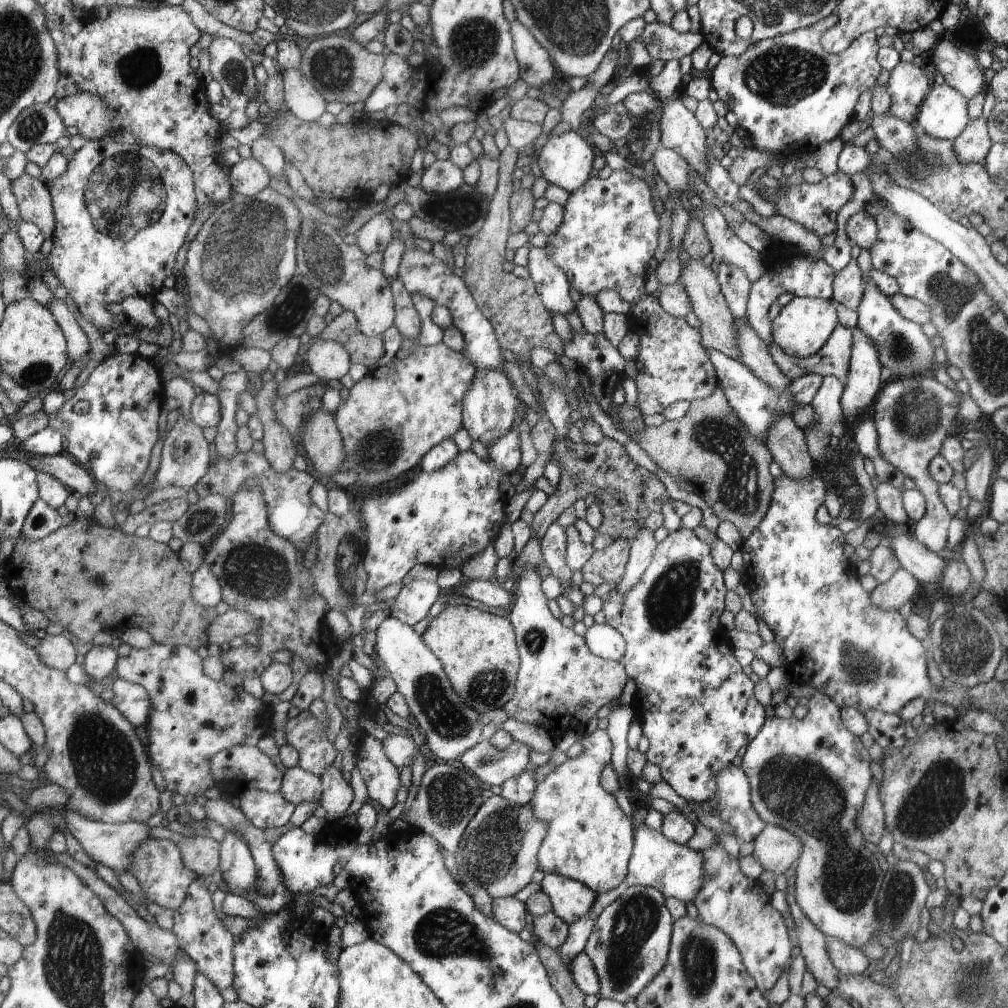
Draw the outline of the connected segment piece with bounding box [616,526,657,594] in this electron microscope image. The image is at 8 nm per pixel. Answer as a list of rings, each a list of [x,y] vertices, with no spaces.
[[[646,526],[642,527],[630,541],[629,559],[625,573],[616,588],[624,594],[639,581],[642,573],[650,566],[657,547],[653,532]]]

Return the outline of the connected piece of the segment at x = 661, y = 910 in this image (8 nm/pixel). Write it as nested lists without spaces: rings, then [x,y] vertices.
[[[632,885],[595,918],[594,930],[590,933],[583,951],[599,975],[600,998],[625,1004],[626,1000],[634,999],[666,964],[674,920],[666,908],[665,900],[666,897],[654,887]]]

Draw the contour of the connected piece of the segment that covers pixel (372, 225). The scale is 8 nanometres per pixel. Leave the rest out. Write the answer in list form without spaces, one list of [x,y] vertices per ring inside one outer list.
[[[383,213],[374,215],[362,228],[356,232],[356,246],[364,251],[364,254],[372,252],[384,252],[392,238],[392,224]]]

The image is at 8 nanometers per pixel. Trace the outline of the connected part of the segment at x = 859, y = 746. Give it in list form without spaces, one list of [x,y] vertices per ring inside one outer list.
[[[816,691],[809,699],[807,713],[804,718],[797,719],[793,716],[789,719],[781,719],[776,716],[768,717],[764,721],[763,727],[758,731],[758,734],[747,744],[746,753],[742,756],[741,764],[741,769],[748,775],[751,784],[751,801],[758,816],[767,824],[781,826],[788,830],[788,832],[795,834],[803,844],[802,854],[795,864],[795,897],[802,912],[828,938],[837,938],[855,949],[861,949],[864,944],[875,941],[875,935],[881,927],[881,917],[879,917],[876,901],[885,874],[880,869],[878,859],[874,856],[874,853],[864,846],[866,842],[863,839],[861,830],[855,823],[855,818],[863,807],[868,787],[874,781],[872,770],[870,769],[871,761],[869,750],[860,741],[860,737],[852,734],[844,726],[841,719],[841,708],[835,702],[832,702],[832,699],[828,698],[828,695],[824,694],[823,691]]]

